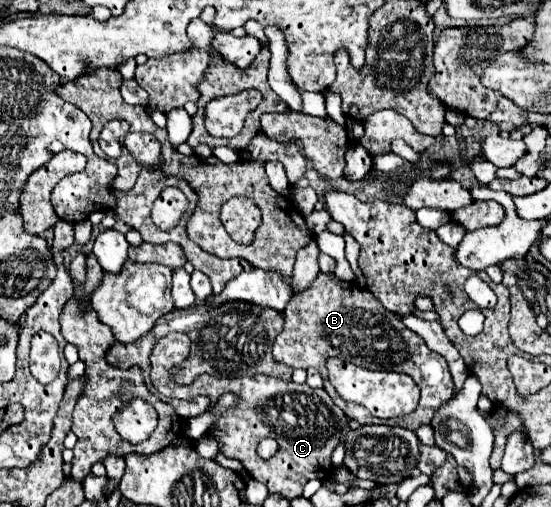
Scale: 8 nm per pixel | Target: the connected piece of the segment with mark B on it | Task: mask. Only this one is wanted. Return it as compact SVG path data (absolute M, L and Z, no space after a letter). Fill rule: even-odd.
M320 273L314 283L292 297L292 303L284 309L284 329L274 341L274 359L292 369L318 369L324 377L324 389L332 397L332 401L354 421L360 425L400 425L406 429L418 429L424 423L430 423L436 411L454 397L454 383L446 365L446 359L428 349L428 345L414 331L406 329L398 315L384 309L382 303L364 287L356 283L340 283L334 273ZM328 357L348 359L356 365L376 367L382 371L400 371L410 375L420 391L420 405L416 411L404 417L394 419L378 419L366 407L354 405L338 397L334 387L328 381L326 365L318 361L326 361Z

